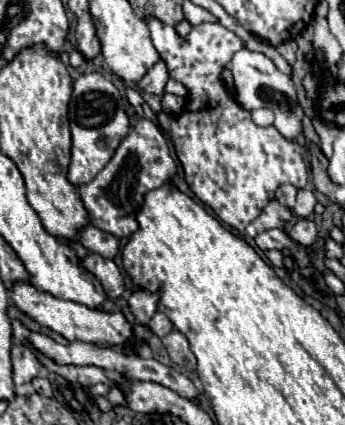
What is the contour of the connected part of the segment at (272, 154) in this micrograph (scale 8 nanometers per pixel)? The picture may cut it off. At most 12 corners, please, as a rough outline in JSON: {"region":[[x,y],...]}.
{"region":[[219,23],[181,37],[147,25],[189,91],[161,111],[189,189],[241,233],[285,183],[301,145],[255,125],[221,71],[243,47]]}

